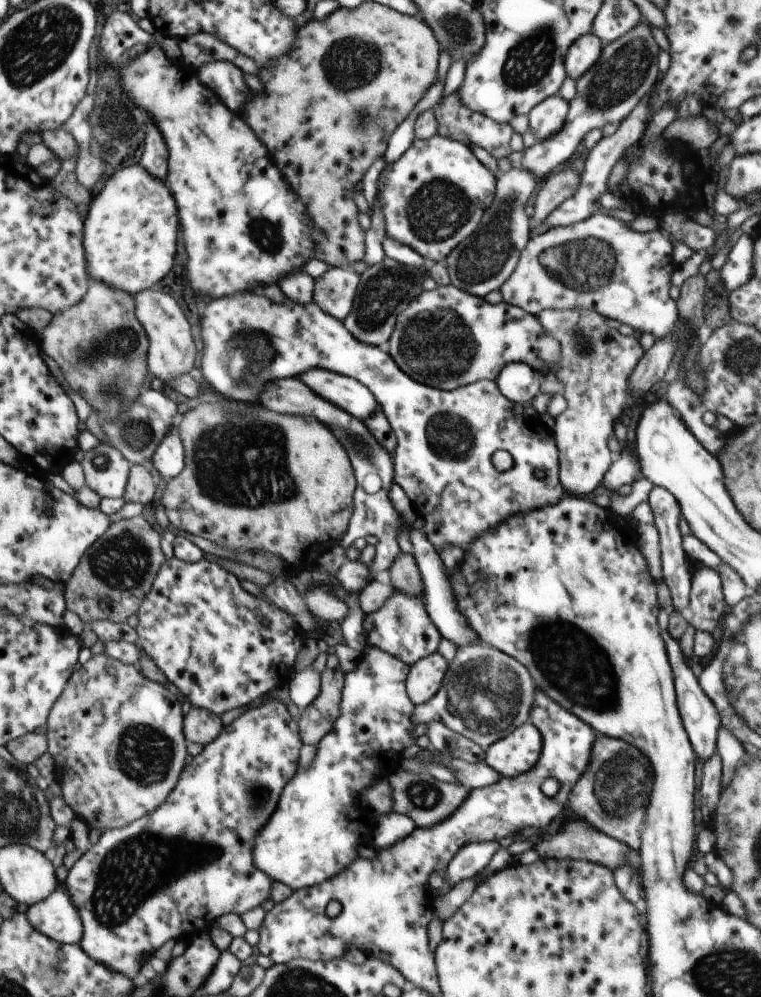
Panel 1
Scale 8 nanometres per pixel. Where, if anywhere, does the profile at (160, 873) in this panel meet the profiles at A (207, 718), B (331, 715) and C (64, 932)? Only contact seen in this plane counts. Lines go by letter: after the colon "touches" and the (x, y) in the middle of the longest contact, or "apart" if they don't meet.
A: touches (216, 739)
B: touches (299, 734)
C: touches (76, 910)

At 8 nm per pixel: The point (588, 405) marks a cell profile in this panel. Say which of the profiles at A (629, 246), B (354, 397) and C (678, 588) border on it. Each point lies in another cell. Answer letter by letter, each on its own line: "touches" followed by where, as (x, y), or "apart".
A: touches (573, 309)
B: apart
C: apart

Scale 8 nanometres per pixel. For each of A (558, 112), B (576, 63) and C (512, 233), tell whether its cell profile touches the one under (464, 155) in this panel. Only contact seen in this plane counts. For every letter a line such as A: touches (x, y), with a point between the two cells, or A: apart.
A: apart
B: apart
C: touches (478, 222)

